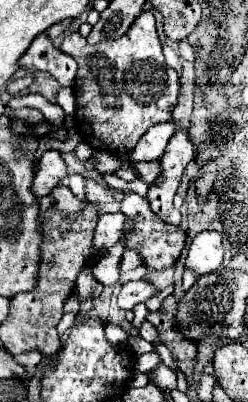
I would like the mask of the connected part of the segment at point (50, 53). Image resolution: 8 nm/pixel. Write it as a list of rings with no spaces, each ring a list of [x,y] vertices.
[[[45,34],[37,36],[31,42],[31,48],[27,48],[27,52],[19,58],[19,68],[27,72],[49,72],[65,88],[73,86],[77,74],[77,62],[71,56],[57,50]]]

